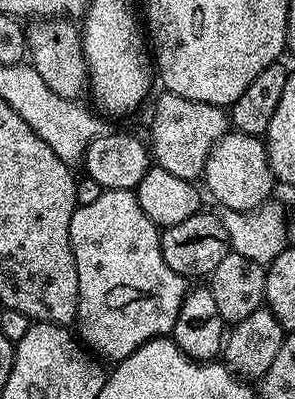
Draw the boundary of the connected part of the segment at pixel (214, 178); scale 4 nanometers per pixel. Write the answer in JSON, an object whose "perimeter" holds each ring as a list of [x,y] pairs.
{"perimeter":[[[233,129],[227,130],[226,135],[212,145],[212,153],[208,153],[208,161],[202,170],[202,179],[206,183],[205,194],[209,198],[211,195],[219,203],[219,208],[228,211],[256,209],[271,198],[270,190],[276,187],[274,174],[268,165],[265,142],[257,135]]]}

